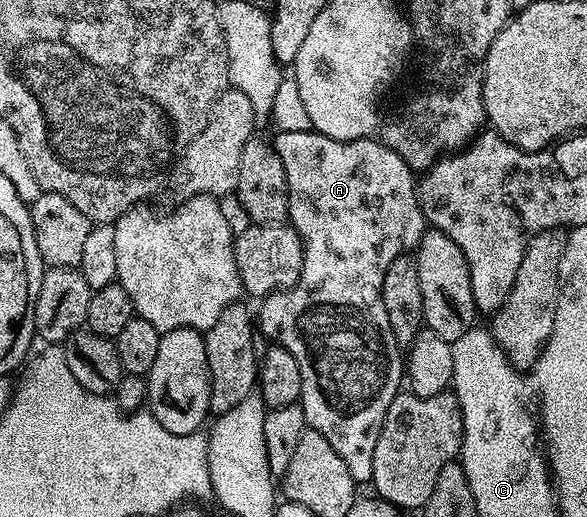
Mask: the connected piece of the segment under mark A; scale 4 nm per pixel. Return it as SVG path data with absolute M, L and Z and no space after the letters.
M311 128L302 131L277 132L274 144L278 159L282 159L282 167L286 167L286 183L288 184L288 221L293 229L300 234L300 240L304 243L304 266L300 277L291 289L278 293L270 293L259 302L260 317L258 313L258 329L266 336L272 337L275 344L284 346L294 360L298 362L298 371L302 371L302 391L300 392L299 405L304 409L304 424L309 429L318 431L338 456L350 475L357 483L371 482L374 471L374 443L378 443L378 431L382 427L382 419L390 407L390 403L396 398L402 389L402 351L394 343L394 335L390 331L390 319L386 319L386 307L382 307L382 279L386 275L386 267L394 263L394 259L405 252L404 249L415 247L420 243L420 236L426 232L424 213L420 210L418 196L418 181L414 176L414 170L390 147L384 145L380 139L365 139L363 141L339 141L330 139L326 135L313 131Z

